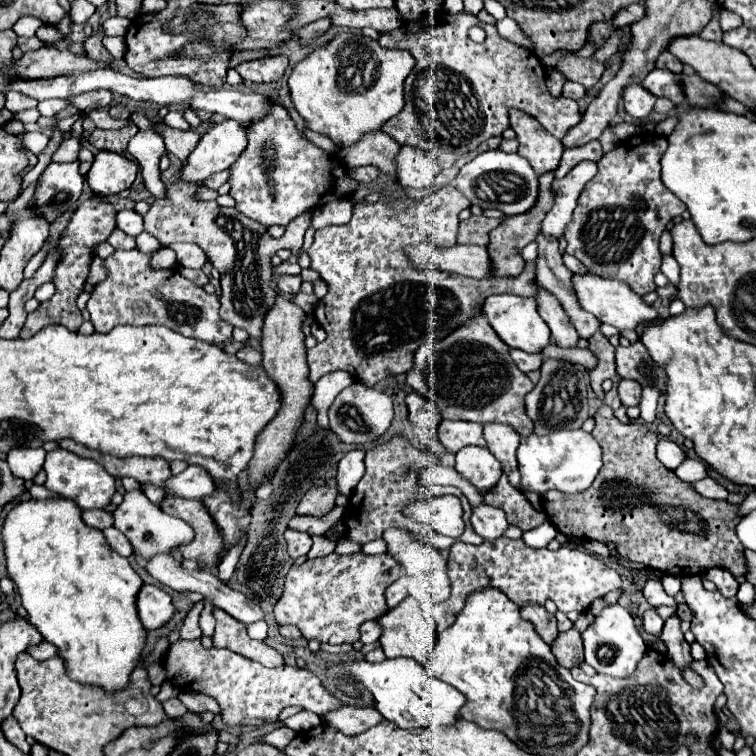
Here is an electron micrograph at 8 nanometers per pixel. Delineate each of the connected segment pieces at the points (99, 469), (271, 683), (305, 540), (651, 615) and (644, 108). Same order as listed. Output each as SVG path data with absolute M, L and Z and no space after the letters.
M56 448L56 450L46 454L44 470L48 474L46 488L52 490L52 492L58 492L60 496L66 496L66 498L74 500L82 510L108 506L112 494L116 492L116 480L114 480L114 476L110 476L104 470L102 464L96 464L94 460L80 458L80 456L68 452L68 450L62 450L62 448Z
M178 640L166 656L166 678L184 692L202 692L218 700L226 726L238 726L244 718L262 718L274 722L286 706L300 706L318 716L340 708L340 700L324 690L318 676L306 668L266 668L232 650L206 650L200 640Z
M286 530L284 538L286 538L288 554L290 554L292 560L296 560L300 556L306 556L310 546L312 546L312 538L308 534L304 534L304 532L290 532L290 530Z
M648 610L648 612L644 612L642 622L644 622L644 630L646 630L648 634L660 636L662 626L664 626L664 620L658 616L658 612L656 612L656 610Z
M632 82L626 90L624 90L624 108L626 112L632 116L632 118L648 118L652 108L654 108L654 102L656 98L650 94L650 92L644 92L644 88L640 88L638 82Z

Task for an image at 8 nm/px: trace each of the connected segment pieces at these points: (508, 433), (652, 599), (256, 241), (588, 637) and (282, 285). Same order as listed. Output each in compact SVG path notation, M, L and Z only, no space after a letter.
M486 424L484 426L484 438L488 442L488 450L502 464L502 470L508 476L510 484L514 488L518 488L520 492L524 492L528 502L536 510L542 512L540 496L534 494L534 492L526 492L520 484L520 472L518 472L518 460L516 460L516 450L520 446L520 436L516 436L516 432L512 432L512 428L508 428L506 424Z
M660 580L646 581L643 586L642 593L648 603L652 604L652 606L662 606L662 604L676 606L676 600L674 600L674 598L670 598L670 596L664 592L664 588L662 588Z
M186 182L170 186L168 196L156 200L150 206L148 214L144 216L144 230L156 236L162 242L162 246L168 246L172 242L198 244L208 256L208 262L216 270L220 270L222 284L220 316L232 326L246 330L250 336L260 338L264 316L276 296L276 290L270 286L272 276L270 258L280 248L288 248L292 252L298 252L302 248L306 228L310 226L310 214L308 212L300 214L296 220L292 220L292 224L288 224L288 228L285 228L284 236L274 240L270 238L262 224L248 220L234 208L220 208L216 202L196 200L192 196L196 190L198 186Z
M620 604L604 608L594 618L594 622L582 632L582 640L584 640L586 662L592 668L596 668L598 674L606 674L606 676L614 676L614 678L626 678L626 676L630 676L636 670L638 662L642 660L642 656L646 652L646 644L644 644L642 636L636 630L634 618Z
M282 276L278 280L278 292L282 294L296 294L300 290L302 278L300 276Z

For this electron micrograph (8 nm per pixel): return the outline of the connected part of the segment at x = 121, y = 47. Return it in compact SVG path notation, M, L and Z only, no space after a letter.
M104 36L102 46L116 59L123 59L126 54L126 42L124 38L114 38L114 36Z

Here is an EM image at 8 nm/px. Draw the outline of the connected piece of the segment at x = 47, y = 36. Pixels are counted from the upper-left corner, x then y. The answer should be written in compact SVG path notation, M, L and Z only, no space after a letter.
M40 26L38 32L36 32L36 36L42 38L42 40L46 40L46 44L54 44L58 40L60 32L58 32L56 26Z

